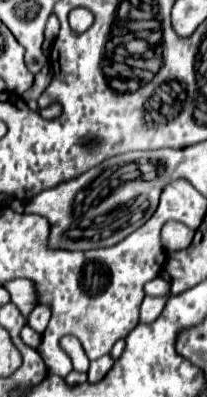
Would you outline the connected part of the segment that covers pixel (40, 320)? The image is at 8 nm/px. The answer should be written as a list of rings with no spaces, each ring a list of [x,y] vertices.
[[[38,304],[38,306],[30,312],[30,316],[28,316],[28,326],[30,326],[32,330],[36,330],[38,334],[42,334],[42,332],[46,330],[46,326],[48,326],[48,320],[50,320],[50,308],[44,306],[44,304]]]

